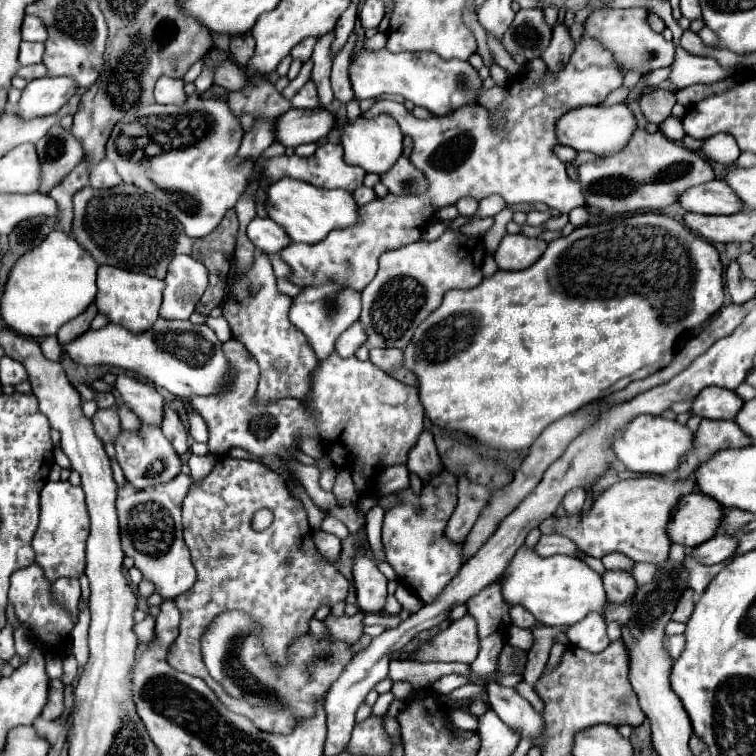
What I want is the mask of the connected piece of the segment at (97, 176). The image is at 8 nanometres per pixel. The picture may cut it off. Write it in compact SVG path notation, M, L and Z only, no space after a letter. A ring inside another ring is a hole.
M100 160L96 166L92 166L90 170L90 186L94 188L112 188L116 184L120 184L122 178L118 176L114 164L110 164L110 160ZM94 176L94 180L92 180Z

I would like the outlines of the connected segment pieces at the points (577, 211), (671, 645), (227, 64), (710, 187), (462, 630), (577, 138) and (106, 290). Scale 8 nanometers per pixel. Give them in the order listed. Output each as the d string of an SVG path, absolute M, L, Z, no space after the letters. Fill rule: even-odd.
M578 206L578 208L574 208L574 210L570 212L570 222L572 222L574 226L584 226L588 220L590 220L590 212L588 212L586 206Z
M668 636L668 652L670 656L676 660L680 656L680 652L684 650L684 642L686 638L684 636Z
M222 60L218 66L214 66L214 84L222 86L226 90L242 90L248 82L248 74L240 70L238 64L232 60Z
M712 180L690 188L680 196L680 204L686 212L698 214L734 214L746 210L746 204L742 204L724 180Z
M466 614L464 618L452 622L446 630L438 632L428 644L424 644L416 660L418 662L464 662L470 664L472 660L458 660L458 658L476 658L478 656L478 628L476 620Z
M626 104L616 106L582 106L566 112L558 120L558 140L564 146L572 146L578 152L592 152L596 156L612 156L620 152L632 138L636 130L636 118Z
M100 266L96 306L98 306L98 312L104 314L110 322L120 324L128 328L130 332L138 334L138 332L144 332L146 328L152 328L154 320L158 320L162 290L164 290L164 282L158 278L152 278L146 274L134 274L122 268L114 268L114 266Z

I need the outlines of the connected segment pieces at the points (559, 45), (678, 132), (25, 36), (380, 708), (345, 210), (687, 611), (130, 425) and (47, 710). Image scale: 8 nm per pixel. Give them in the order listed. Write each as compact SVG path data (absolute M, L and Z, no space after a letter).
M558 22L552 32L550 46L540 54L540 58L544 60L546 68L552 68L552 72L560 72L564 68L564 64L570 60L572 50L574 50L574 40L570 38L566 26L562 22Z
M668 118L668 120L664 120L662 124L660 124L660 130L670 138L670 140L676 140L676 142L680 142L682 138L684 138L684 130L682 130L682 122L680 122L680 118Z
M26 16L22 24L22 40L26 42L44 42L46 40L46 26L38 16Z
M391 692L380 694L376 703L372 707L372 716L381 717L386 714L388 706L394 701L394 696Z
M282 178L270 186L270 202L266 210L274 222L286 228L292 242L316 244L328 236L334 228L348 228L358 224L358 204L346 190L324 190L304 180Z
M686 590L686 592L682 594L682 598L678 600L678 606L676 606L674 614L672 614L672 620L676 620L676 622L686 622L686 620L690 618L692 610L694 610L694 592Z
M118 402L118 416L120 416L120 424L122 424L124 430L136 430L136 428L140 428L138 416L134 416L134 412L126 404L122 404L122 402Z
M50 680L50 690L48 690L48 702L42 710L44 720L56 720L64 712L64 684L60 680Z

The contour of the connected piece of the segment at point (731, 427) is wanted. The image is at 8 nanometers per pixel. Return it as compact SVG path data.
M702 420L694 438L694 450L680 462L676 476L690 476L700 464L712 458L718 450L726 448L744 448L750 446L752 440L742 432L742 428L734 420Z

